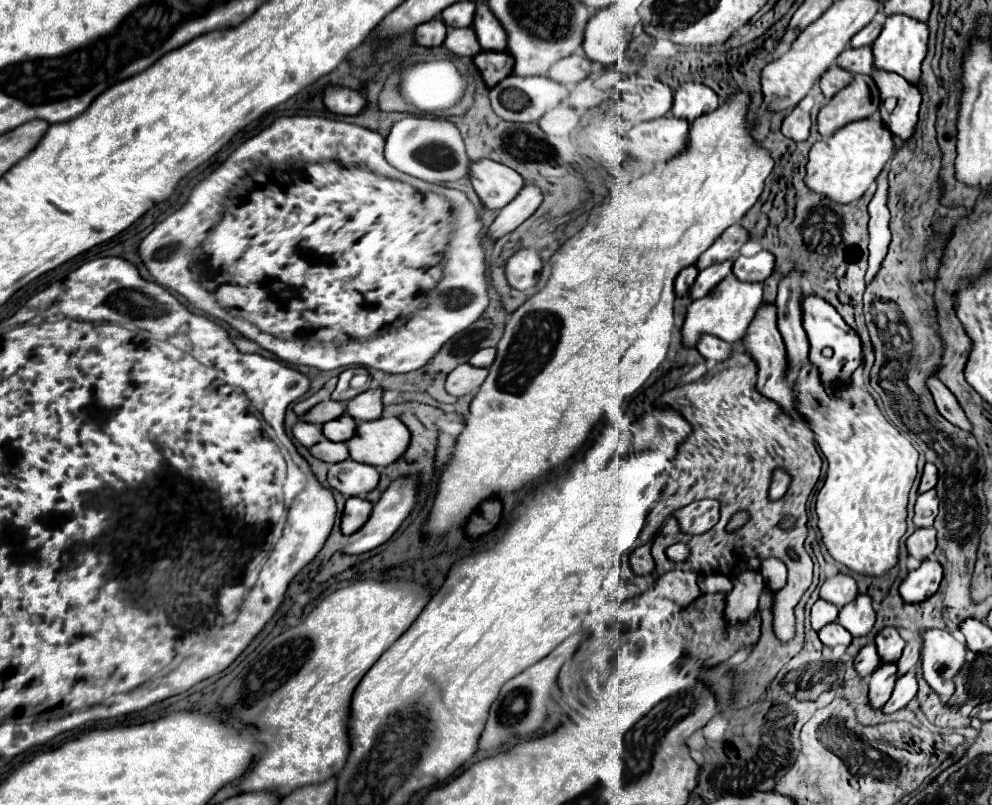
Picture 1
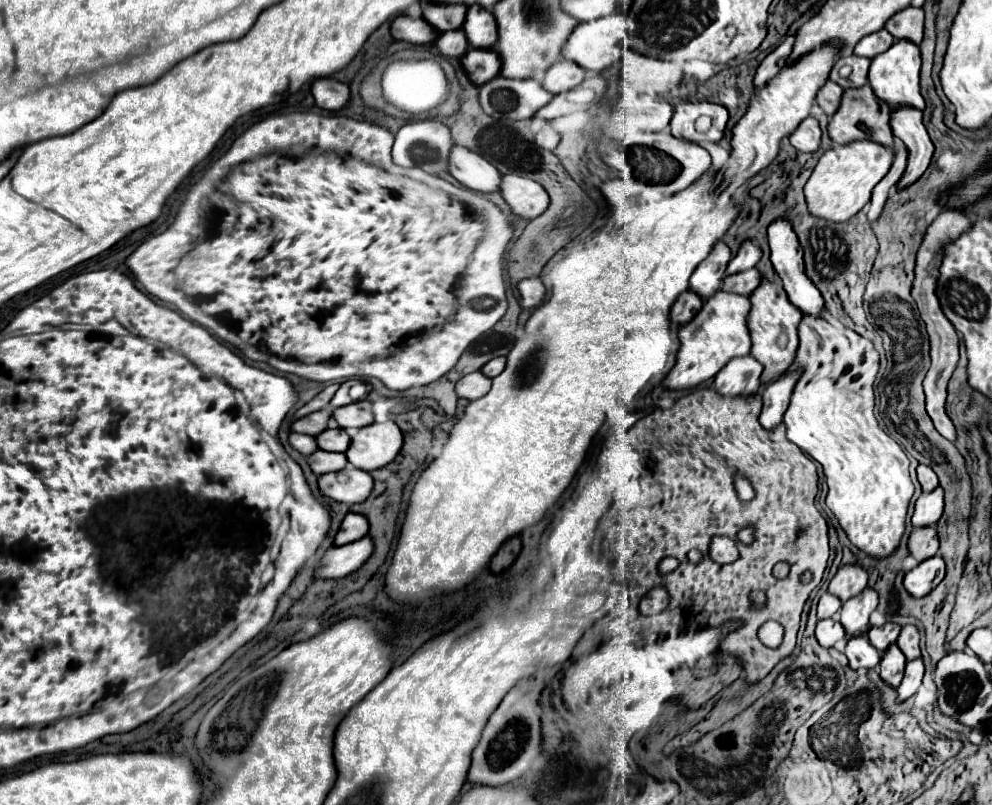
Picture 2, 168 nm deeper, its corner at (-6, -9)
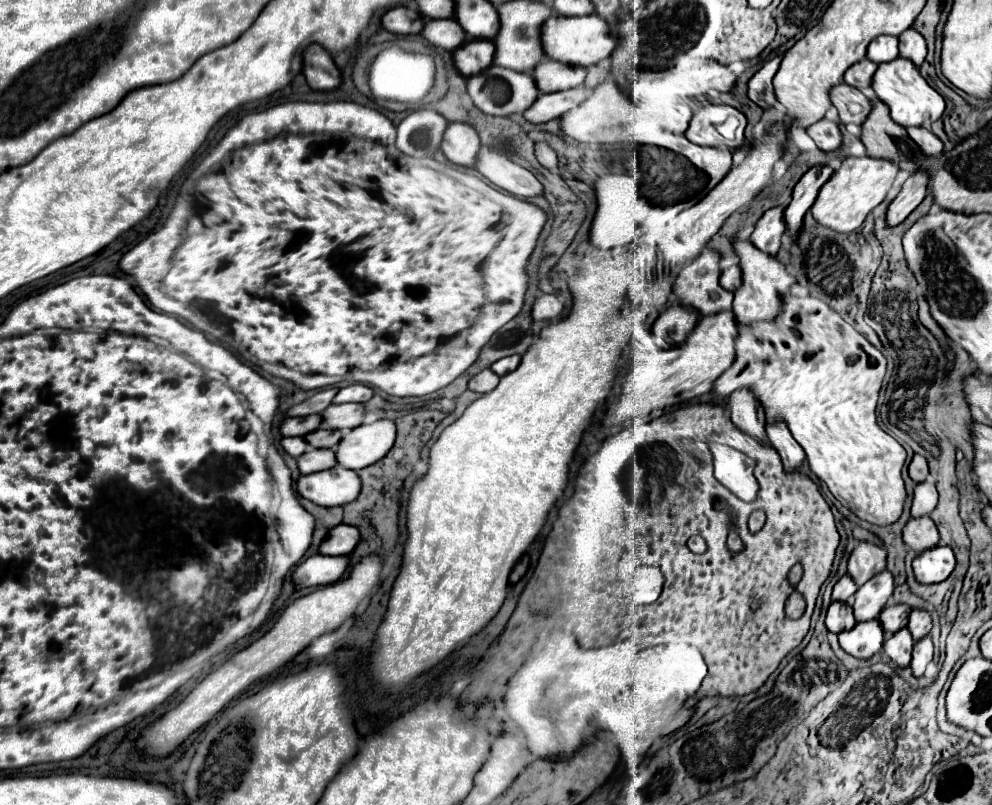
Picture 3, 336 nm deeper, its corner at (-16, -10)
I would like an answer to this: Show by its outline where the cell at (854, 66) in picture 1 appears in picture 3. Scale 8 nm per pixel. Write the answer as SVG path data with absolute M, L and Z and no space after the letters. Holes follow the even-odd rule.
M864 58L864 60L856 62L856 64L852 64L844 72L844 82L850 84L850 86L854 86L854 88L858 88L858 90L864 90L864 88L868 88L872 84L872 76L874 76L876 68L878 66L874 62L870 62L868 58Z

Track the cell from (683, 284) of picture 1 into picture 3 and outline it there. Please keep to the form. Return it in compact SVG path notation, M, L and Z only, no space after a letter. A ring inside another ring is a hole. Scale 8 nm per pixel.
M680 304L668 306L652 328L652 338L656 346L668 350L674 348L676 344L682 344L700 318L702 318L700 312L696 312L694 308L686 308Z

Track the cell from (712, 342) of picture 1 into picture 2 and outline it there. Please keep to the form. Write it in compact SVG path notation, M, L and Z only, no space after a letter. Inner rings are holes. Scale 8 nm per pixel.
M748 357L732 359L716 377L714 377L714 389L720 395L728 397L748 397L756 395L760 389L760 375L762 365Z

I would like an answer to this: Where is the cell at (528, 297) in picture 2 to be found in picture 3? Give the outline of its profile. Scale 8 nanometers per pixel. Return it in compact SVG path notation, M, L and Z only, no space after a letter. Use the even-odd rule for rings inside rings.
M542 294L536 298L534 308L532 308L532 318L534 320L554 320L562 312L562 302L558 300L556 294Z

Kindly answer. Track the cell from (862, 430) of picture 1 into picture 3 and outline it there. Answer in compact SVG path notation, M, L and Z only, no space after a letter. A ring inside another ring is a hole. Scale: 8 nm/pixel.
M790 296L784 300L784 312L780 314L780 320L754 324L752 328L742 328L740 324L736 354L736 364L732 364L732 368L728 368L728 372L716 380L714 392L726 398L732 394L732 390L748 386L764 404L768 422L786 420L794 440L806 452L810 470L828 486L840 504L844 504L860 520L876 526L892 526L898 522L908 498L902 478L906 450L876 422L878 392L886 374L884 354L874 344L870 344L866 336L854 330L854 326L844 322L838 312L812 296Z

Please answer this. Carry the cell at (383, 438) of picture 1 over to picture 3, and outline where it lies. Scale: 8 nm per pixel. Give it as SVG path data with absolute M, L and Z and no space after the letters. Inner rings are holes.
M378 420L374 424L362 424L354 430L344 432L336 458L340 466L350 470L362 470L382 460L396 442L394 420Z

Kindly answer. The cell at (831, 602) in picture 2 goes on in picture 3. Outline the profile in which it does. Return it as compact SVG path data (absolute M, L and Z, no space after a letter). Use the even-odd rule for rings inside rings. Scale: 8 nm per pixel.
M844 576L844 578L840 578L838 584L834 586L832 600L836 600L836 602L848 602L854 592L856 592L856 584L852 582L850 576Z

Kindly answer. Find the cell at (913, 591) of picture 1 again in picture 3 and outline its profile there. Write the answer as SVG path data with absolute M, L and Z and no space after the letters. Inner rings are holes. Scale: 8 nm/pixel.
M948 546L930 548L930 552L922 552L914 558L914 576L920 584L938 584L944 582L954 570L956 558Z

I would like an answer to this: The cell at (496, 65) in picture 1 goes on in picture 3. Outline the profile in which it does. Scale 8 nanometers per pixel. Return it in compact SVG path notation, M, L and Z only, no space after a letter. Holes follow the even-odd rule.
M470 40L454 52L454 64L462 76L476 76L494 64L494 50L490 40Z

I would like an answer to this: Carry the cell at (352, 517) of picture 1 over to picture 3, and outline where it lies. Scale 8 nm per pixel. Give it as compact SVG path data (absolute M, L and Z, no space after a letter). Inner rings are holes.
M340 524L334 530L330 530L328 538L320 546L320 554L328 554L328 556L350 554L358 542L360 542L360 530L356 526Z

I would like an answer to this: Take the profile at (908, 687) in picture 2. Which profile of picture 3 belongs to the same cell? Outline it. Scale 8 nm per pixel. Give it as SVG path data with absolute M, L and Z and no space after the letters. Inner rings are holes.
M926 636L926 640L920 640L914 644L914 650L912 650L912 674L916 678L922 678L924 676L924 670L926 666L932 662L932 640L930 636Z

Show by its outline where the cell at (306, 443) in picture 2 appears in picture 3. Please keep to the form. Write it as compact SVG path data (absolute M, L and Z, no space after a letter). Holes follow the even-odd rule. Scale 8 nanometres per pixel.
M282 438L282 448L284 448L290 456L298 458L298 456L302 456L302 454L308 450L308 442L306 442L304 438Z

